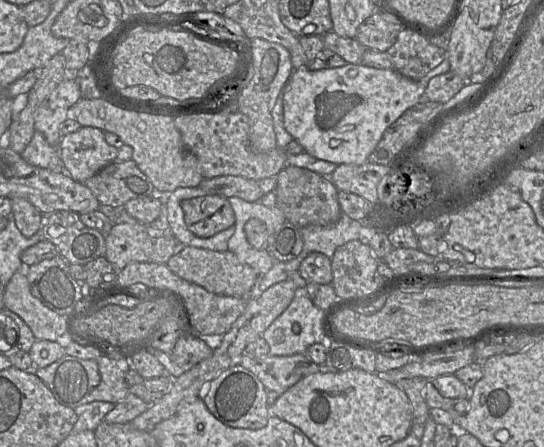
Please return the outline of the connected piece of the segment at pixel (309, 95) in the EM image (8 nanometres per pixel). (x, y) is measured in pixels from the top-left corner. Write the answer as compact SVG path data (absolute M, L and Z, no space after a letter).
M351 64L338 68L310 70L295 69L283 87L284 127L309 155L324 161L360 165L381 140L385 130L408 109L424 99L425 84L401 75L395 69L377 69L363 64Z

